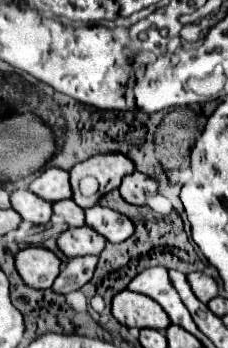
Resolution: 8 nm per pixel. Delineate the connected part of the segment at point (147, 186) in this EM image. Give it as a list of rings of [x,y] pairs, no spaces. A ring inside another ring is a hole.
[[[133,171],[123,177],[123,181],[119,185],[119,193],[131,205],[145,205],[145,199],[149,195],[157,193],[157,183],[151,177],[147,177],[145,173]]]

